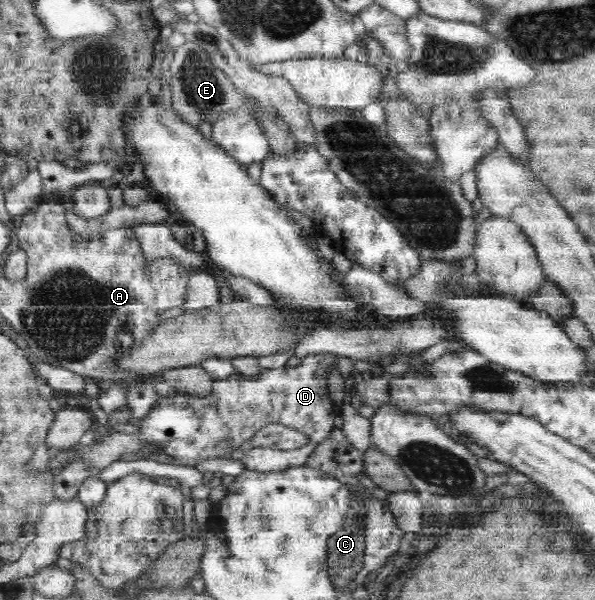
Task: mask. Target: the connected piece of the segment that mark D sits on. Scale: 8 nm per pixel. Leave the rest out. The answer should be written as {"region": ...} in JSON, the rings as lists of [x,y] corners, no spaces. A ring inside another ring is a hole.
{"region":[[[329,352],[310,353],[302,357],[296,367],[281,367],[279,369],[261,369],[256,377],[233,373],[223,380],[215,379],[212,391],[204,397],[184,395],[171,392],[166,397],[160,397],[147,416],[138,422],[139,432],[136,434],[143,443],[159,447],[154,454],[168,454],[175,459],[177,465],[195,467],[201,460],[207,458],[230,458],[241,461],[247,469],[259,472],[277,472],[291,467],[303,466],[314,449],[333,432],[335,416],[333,402],[329,400],[327,376],[335,368],[335,356]],[[281,423],[306,434],[309,443],[295,450],[273,450],[273,448],[253,448],[239,451],[238,448],[253,438],[263,426]]]}

